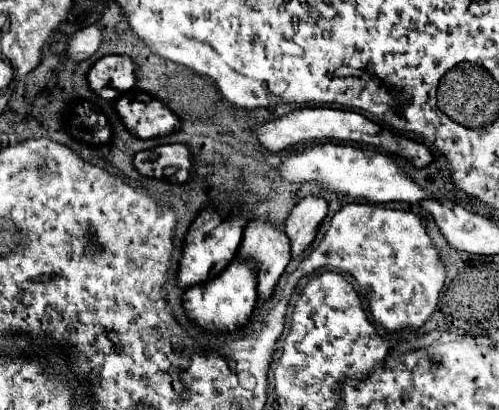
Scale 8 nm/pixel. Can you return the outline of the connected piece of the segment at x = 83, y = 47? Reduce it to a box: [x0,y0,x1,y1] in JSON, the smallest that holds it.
[66,26,102,62]

